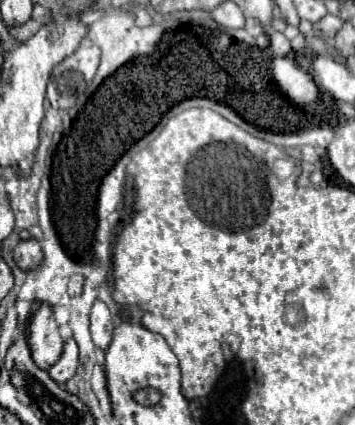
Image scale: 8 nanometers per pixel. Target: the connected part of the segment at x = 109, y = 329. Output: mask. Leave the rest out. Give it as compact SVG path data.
M97 300L91 310L91 336L93 344L103 352L109 346L109 340L113 338L113 320L109 308L101 300Z

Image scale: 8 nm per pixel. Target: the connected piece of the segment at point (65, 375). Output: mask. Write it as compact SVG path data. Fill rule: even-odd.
M69 338L65 342L61 358L49 368L49 374L55 382L59 382L63 386L75 374L77 364L79 364L79 348L77 348L77 342L73 338Z

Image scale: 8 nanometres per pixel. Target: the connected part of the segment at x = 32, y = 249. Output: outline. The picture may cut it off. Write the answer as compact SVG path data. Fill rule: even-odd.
M35 238L21 240L19 246L13 250L13 258L17 268L29 272L33 268L39 268L43 264L43 250Z

